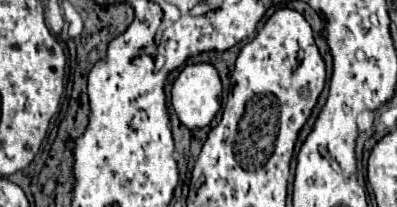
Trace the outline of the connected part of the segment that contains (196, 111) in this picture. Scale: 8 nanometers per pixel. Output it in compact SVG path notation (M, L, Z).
M193 64L193 66L185 66L181 70L181 74L177 76L177 80L173 82L173 90L171 90L171 104L181 120L181 124L189 130L197 130L203 126L209 126L211 120L215 118L215 114L221 108L221 80L217 70L211 64Z

